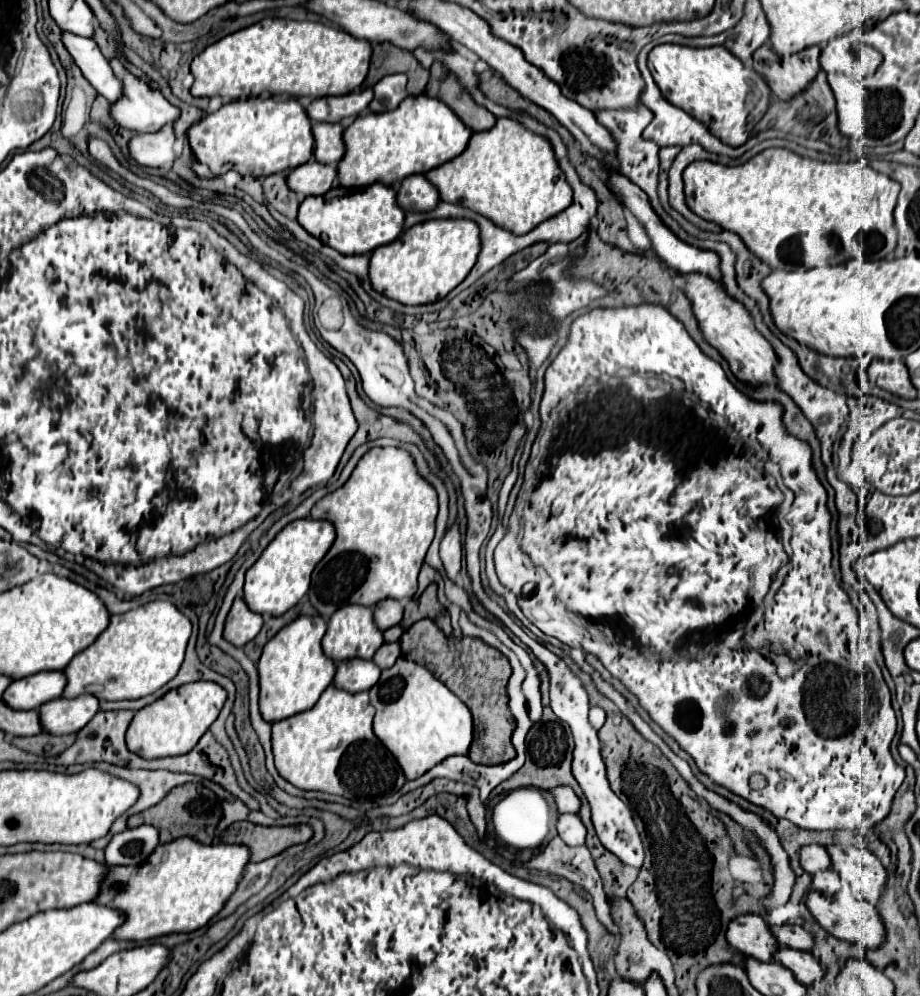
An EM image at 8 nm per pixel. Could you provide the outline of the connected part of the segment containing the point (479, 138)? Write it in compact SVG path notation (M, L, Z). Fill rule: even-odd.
M497 119L495 127L487 131L479 131L471 135L471 143L467 143L467 151L463 155L457 155L455 159L431 169L425 173L429 183L433 183L439 189L439 197L445 203L459 203L475 213L483 213L489 221L493 221L497 227L503 227L505 231L523 235L531 229L535 229L539 223L547 221L549 217L561 213L567 209L573 201L573 191L569 183L565 181L563 171L559 169L553 149L547 139L541 135L535 135L527 131L523 125L519 125L513 119Z

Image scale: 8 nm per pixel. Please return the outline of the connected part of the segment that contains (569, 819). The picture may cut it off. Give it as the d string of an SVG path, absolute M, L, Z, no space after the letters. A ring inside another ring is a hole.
M559 815L559 819L557 819L557 833L571 847L585 845L587 831L585 831L585 825L581 823L579 815Z

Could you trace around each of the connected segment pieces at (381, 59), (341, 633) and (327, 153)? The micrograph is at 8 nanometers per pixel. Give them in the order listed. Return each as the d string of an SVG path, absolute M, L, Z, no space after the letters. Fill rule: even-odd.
M375 43L373 55L371 55L371 67L369 67L367 79L363 81L361 87L371 87L381 77L391 75L391 73L407 75L407 79L409 79L407 93L409 95L421 95L429 81L429 71L425 71L409 51L397 49L387 43Z
M347 605L335 611L323 637L323 653L335 663L343 659L371 659L383 645L383 633L373 623L369 607Z
M313 123L311 133L315 135L313 157L321 163L339 163L345 153L343 127L339 123Z

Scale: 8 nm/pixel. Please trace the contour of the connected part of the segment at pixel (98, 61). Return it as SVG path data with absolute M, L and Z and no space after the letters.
M61 31L61 41L73 57L75 65L83 71L83 77L93 85L93 89L107 101L117 101L121 95L121 83L99 51L97 43L87 37L71 35L69 31Z

